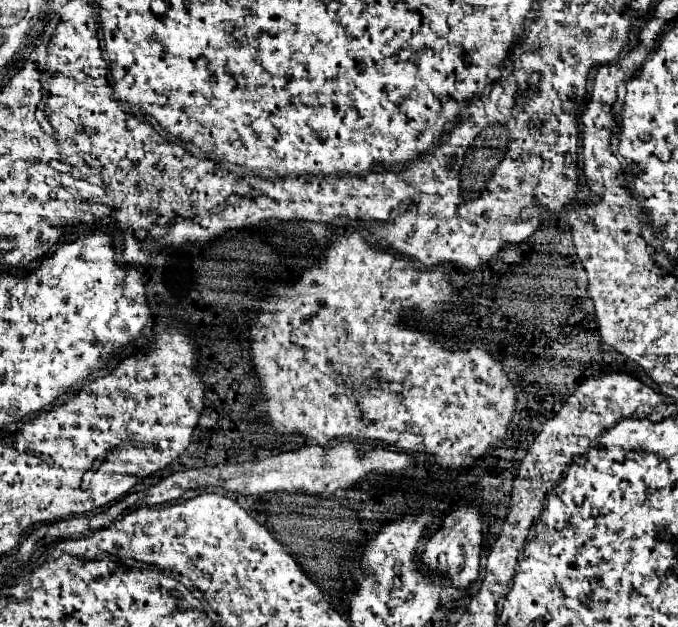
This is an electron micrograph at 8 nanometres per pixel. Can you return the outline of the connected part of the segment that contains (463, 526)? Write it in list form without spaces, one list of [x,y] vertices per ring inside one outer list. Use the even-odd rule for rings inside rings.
[[[463,506],[451,512],[441,528],[427,540],[421,554],[421,562],[437,576],[447,578],[457,590],[467,590],[479,576],[479,554],[481,554],[481,514],[473,506]]]

